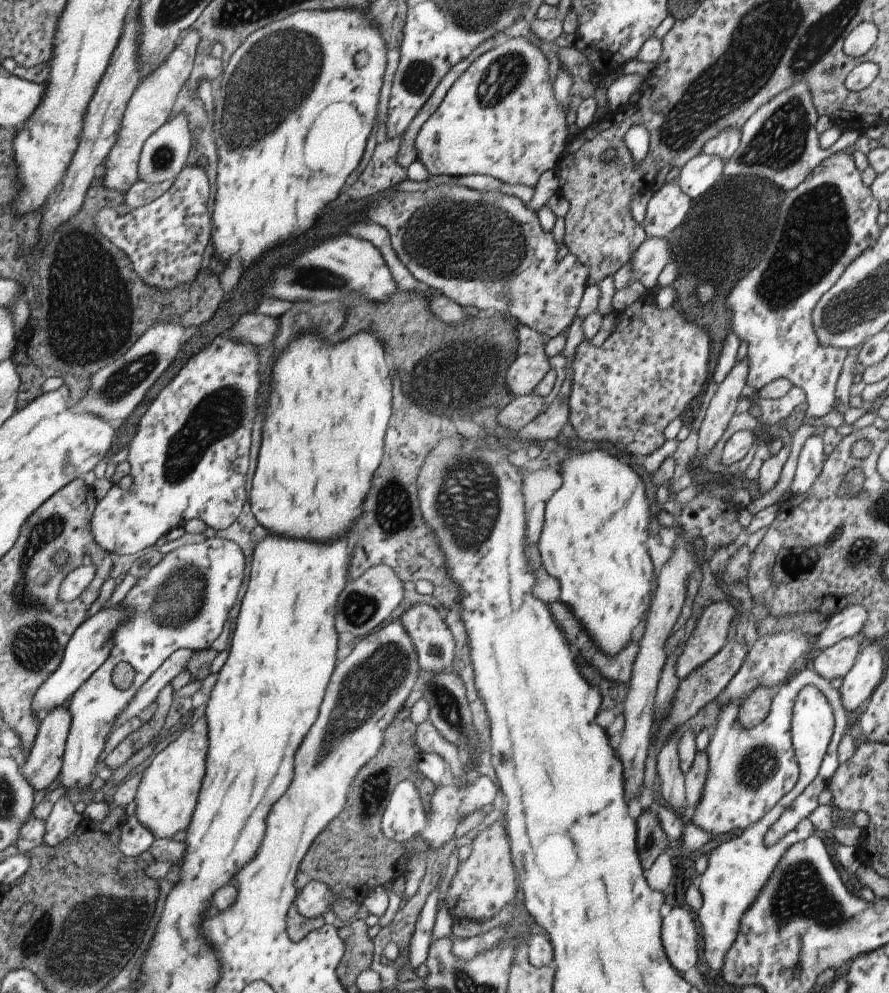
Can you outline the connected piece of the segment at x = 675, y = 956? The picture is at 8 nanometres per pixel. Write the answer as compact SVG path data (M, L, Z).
M675 906L661 922L661 942L669 964L677 972L685 972L699 964L697 937L699 927L694 914Z

